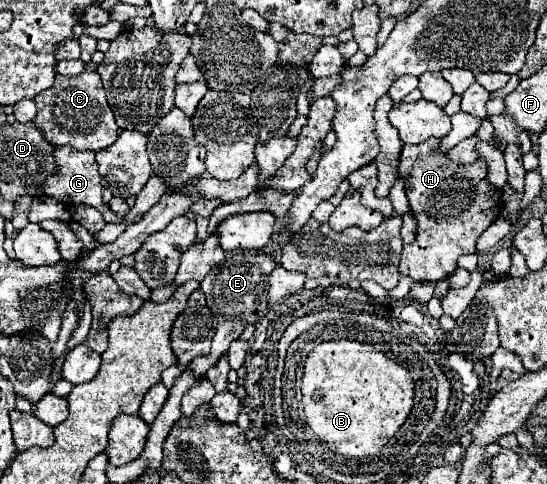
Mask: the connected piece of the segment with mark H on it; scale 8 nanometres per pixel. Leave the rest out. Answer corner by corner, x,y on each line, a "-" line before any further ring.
439,142
403,144
401,158
399,158
399,174
405,178
409,206
417,220
417,238
413,244
403,246
399,272
403,276
413,278
415,282
437,282
451,276
453,270
457,268
457,258
461,254
477,252
475,240
503,210
501,190
493,188
487,182
487,164
483,160
477,160
475,164
467,164
467,166
457,166
453,162
449,164
445,154
439,154
437,148
439,148

